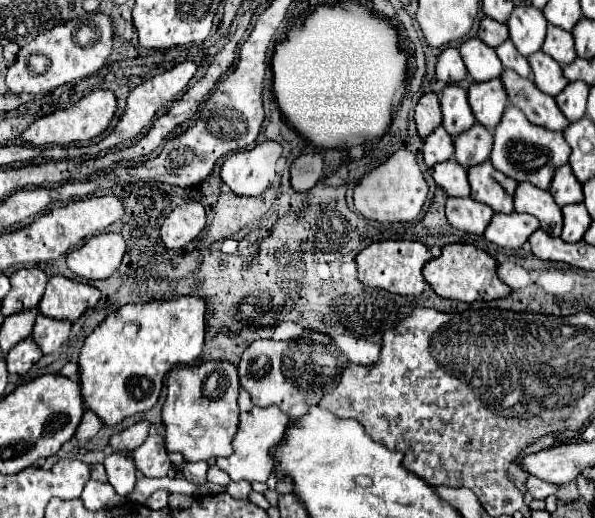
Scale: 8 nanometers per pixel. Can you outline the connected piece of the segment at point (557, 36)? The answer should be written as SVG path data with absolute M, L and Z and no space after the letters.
M549 25L549 29L547 29L547 39L543 43L543 51L549 53L561 65L569 65L577 59L577 53L573 47L573 35L569 31L563 31L553 25Z

